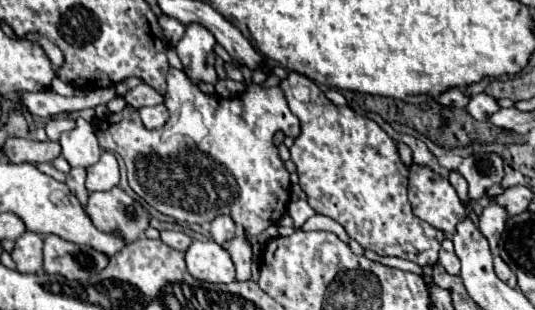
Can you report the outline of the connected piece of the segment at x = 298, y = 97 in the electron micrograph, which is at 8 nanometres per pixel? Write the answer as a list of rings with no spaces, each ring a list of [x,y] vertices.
[[[287,72],[287,78],[281,80],[281,90],[287,98],[291,112],[301,122],[301,134],[295,138],[289,148],[291,160],[297,166],[299,186],[307,196],[309,206],[323,216],[339,222],[347,234],[357,240],[365,250],[373,250],[379,256],[397,256],[419,266],[435,266],[439,254],[439,230],[423,222],[411,212],[407,200],[407,176],[409,170],[399,158],[397,144],[369,118],[355,114],[349,106],[335,106],[323,90],[303,74]]]

